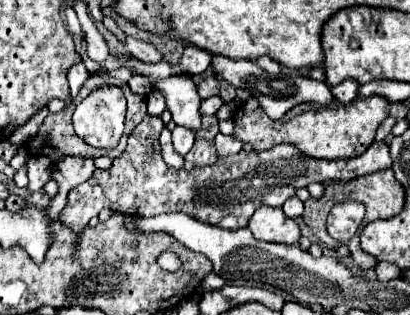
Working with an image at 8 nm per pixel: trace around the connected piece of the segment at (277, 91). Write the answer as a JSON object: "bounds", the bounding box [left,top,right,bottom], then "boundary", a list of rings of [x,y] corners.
{"bounds":[212,55,334,119],"boundary":[[[222,55],[212,57],[212,69],[218,77],[234,85],[236,89],[248,89],[252,97],[260,101],[260,107],[270,119],[280,119],[288,109],[292,109],[298,103],[314,103],[314,105],[330,105],[334,101],[334,95],[330,93],[330,87],[322,81],[312,81],[308,77],[302,77],[296,71],[284,69],[278,75],[270,75],[264,69],[260,69],[254,61],[234,61]]]}

